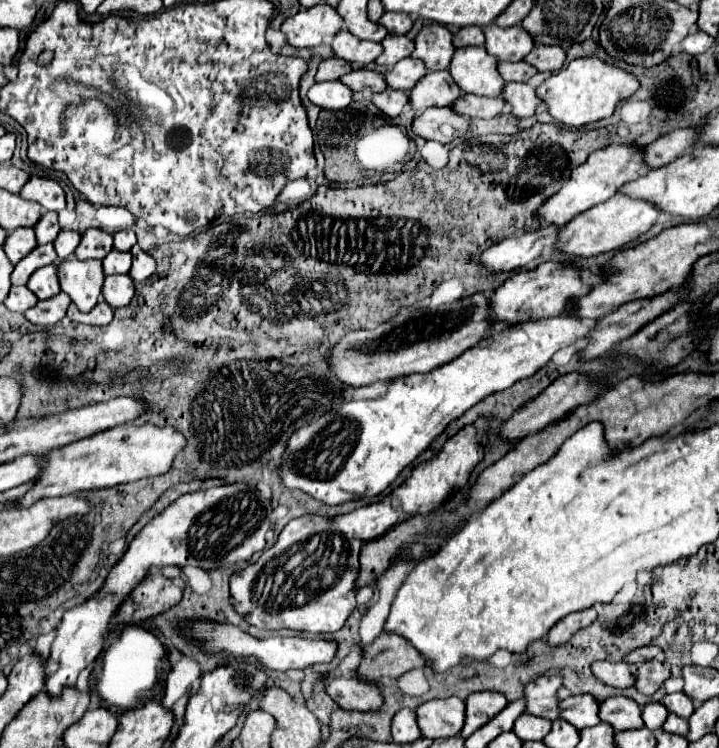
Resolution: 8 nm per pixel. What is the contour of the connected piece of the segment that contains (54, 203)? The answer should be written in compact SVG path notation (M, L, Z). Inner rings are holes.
M33 175L23 185L19 195L23 199L37 201L45 211L57 211L59 213L61 209L65 209L65 193L63 193L61 185L57 181L53 181L53 179Z

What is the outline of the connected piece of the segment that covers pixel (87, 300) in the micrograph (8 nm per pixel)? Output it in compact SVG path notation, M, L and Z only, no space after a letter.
M95 259L87 261L63 261L59 263L59 283L79 311L91 311L99 301L103 289L103 263Z

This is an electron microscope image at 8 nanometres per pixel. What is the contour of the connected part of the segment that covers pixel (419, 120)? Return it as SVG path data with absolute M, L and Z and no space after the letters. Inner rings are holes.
M439 107L439 109L427 109L413 121L413 133L439 141L439 143L451 143L459 137L463 137L469 131L469 119L455 113L451 107Z

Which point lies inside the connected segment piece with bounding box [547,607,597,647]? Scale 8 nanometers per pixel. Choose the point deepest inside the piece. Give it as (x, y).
(561, 635)

